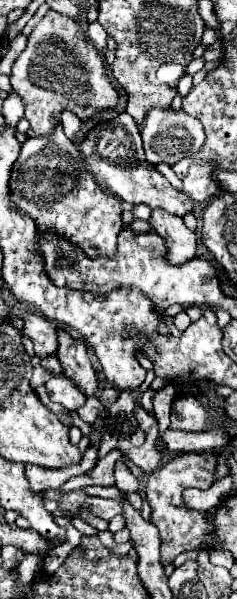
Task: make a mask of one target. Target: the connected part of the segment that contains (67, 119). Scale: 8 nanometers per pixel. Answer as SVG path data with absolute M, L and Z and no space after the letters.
M64 112L64 114L62 114L62 128L64 128L64 134L66 134L70 140L78 140L80 120L78 120L76 116L72 116L72 112Z

